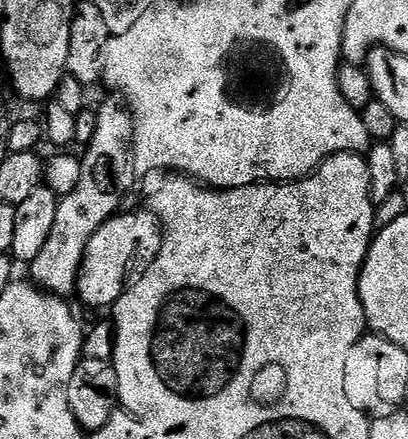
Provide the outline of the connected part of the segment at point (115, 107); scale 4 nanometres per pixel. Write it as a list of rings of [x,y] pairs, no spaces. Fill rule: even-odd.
[[[111,97],[102,107],[96,108],[98,128],[89,146],[84,148],[81,159],[79,185],[71,193],[60,196],[55,211],[55,226],[47,242],[43,244],[39,257],[31,264],[32,282],[51,295],[69,297],[76,292],[79,269],[83,265],[83,253],[91,237],[99,233],[108,219],[122,210],[121,202],[129,195],[139,172],[133,161],[133,129],[135,120],[126,100]]]

